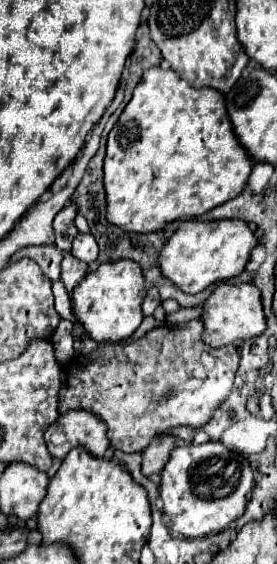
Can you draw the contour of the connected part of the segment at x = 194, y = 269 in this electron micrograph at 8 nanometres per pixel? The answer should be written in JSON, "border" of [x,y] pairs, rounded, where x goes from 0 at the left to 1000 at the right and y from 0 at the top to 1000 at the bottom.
{"border":[[[791,388],[791,392],[661,392],[653,402],[610,420],[581,452],[581,484],[625,498],[668,520],[718,520],[740,509],[856,491],[884,480],[906,445],[935,434],[928,413],[863,388]]]}

